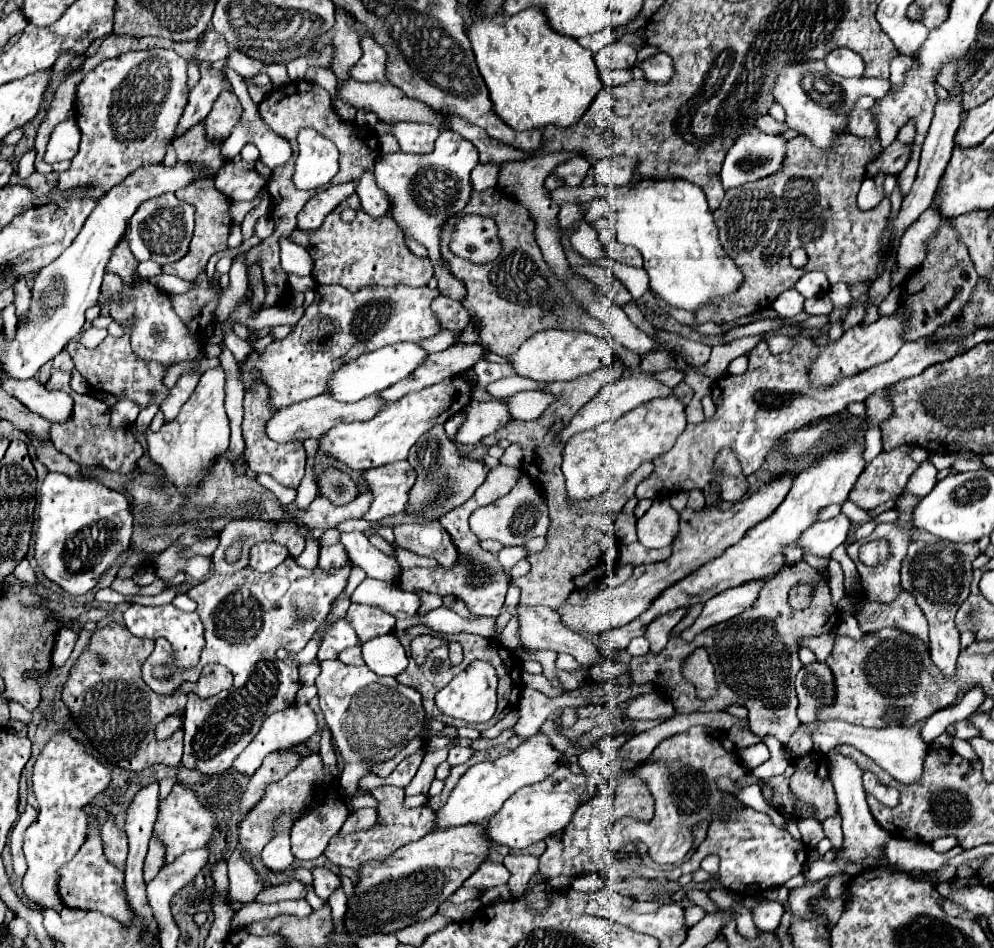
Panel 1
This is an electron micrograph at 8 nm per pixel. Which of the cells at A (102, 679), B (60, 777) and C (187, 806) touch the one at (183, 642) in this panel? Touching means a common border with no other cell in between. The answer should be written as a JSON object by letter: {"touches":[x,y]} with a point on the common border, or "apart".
{"A":{"touches":[137,636]},"B":"apart","C":"apart"}

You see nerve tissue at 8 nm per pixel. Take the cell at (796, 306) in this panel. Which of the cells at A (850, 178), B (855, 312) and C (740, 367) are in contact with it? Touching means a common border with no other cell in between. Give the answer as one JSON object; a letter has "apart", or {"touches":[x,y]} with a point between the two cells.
{"A":{"touches":[781,293]},"B":"apart","C":"apart"}

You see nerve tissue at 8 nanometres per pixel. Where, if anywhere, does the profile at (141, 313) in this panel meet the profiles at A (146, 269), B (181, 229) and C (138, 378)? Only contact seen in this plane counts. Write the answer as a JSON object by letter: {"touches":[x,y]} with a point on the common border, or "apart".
{"A":{"touches":[137,273]},"B":{"touches":[130,249]},"C":{"touches":[133,351]}}

